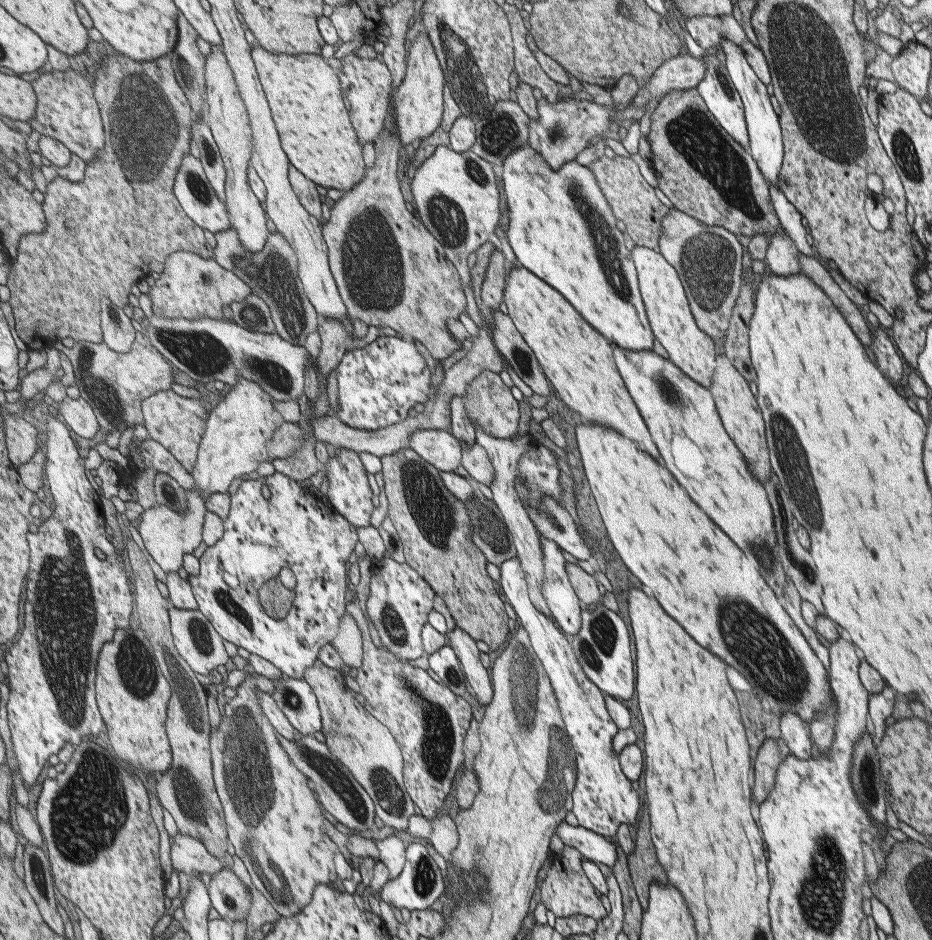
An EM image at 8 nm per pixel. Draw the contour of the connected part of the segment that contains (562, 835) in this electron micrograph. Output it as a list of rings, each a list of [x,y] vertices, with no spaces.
[[[563,822],[555,830],[555,834],[564,844],[579,850],[585,860],[599,862],[609,868],[615,865],[617,852],[614,840],[607,841],[603,836],[583,826],[571,826],[567,822]]]

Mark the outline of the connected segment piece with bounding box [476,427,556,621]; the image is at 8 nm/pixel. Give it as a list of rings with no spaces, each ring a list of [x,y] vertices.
[[[477,427],[476,433],[476,442],[482,448],[487,450],[487,454],[489,454],[489,458],[491,458],[496,468],[496,477],[491,486],[493,494],[492,500],[499,508],[509,533],[513,538],[513,542],[517,547],[517,558],[520,560],[523,570],[526,572],[527,580],[529,581],[530,597],[532,598],[534,605],[543,612],[543,614],[546,614],[549,618],[552,618],[555,621],[556,618],[553,616],[548,602],[542,592],[546,577],[545,553],[542,545],[542,535],[540,535],[535,523],[531,522],[529,512],[523,508],[521,496],[519,496],[519,492],[515,490],[515,480],[517,480],[517,476],[520,476],[520,460],[523,459],[523,455],[527,455],[527,453],[529,453],[529,448],[533,446],[533,444],[531,444],[531,434],[529,434],[529,436],[523,435],[522,437],[518,437],[518,439],[511,440],[493,436],[483,427]]]

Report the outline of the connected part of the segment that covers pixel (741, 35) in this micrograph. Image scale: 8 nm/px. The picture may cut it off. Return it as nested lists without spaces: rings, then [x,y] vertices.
[[[732,15],[687,16],[684,17],[687,33],[701,48],[717,46],[721,39],[729,39],[739,45],[745,39],[745,33]]]

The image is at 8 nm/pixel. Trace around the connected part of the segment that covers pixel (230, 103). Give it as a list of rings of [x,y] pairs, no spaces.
[[[212,45],[212,53],[207,57],[205,69],[207,85],[207,102],[210,111],[206,114],[209,127],[220,146],[220,154],[224,158],[227,169],[226,193],[228,212],[231,216],[232,228],[237,229],[239,238],[248,251],[262,251],[271,234],[267,228],[267,212],[261,206],[261,199],[251,188],[248,174],[251,154],[254,151],[254,132],[249,120],[249,111],[240,93],[235,73],[229,64],[222,46]]]

